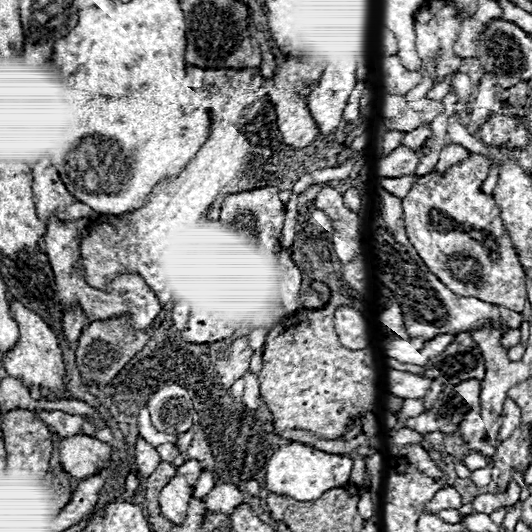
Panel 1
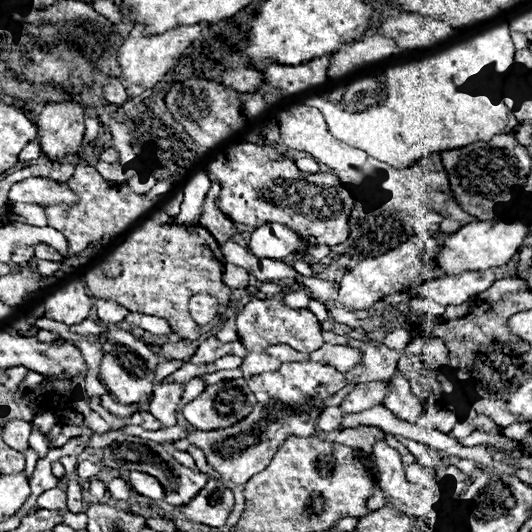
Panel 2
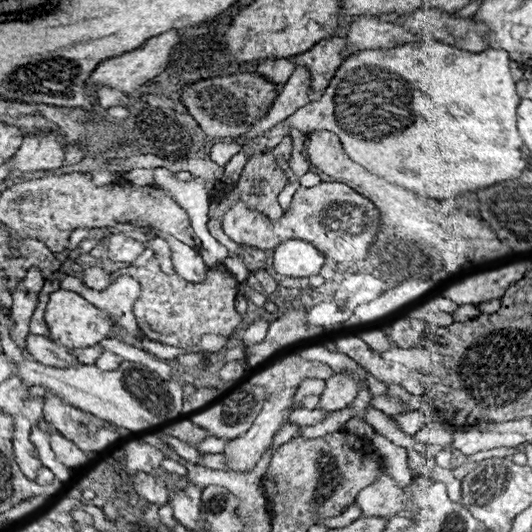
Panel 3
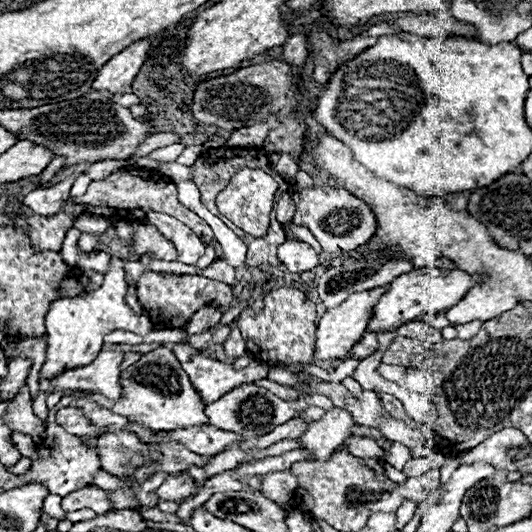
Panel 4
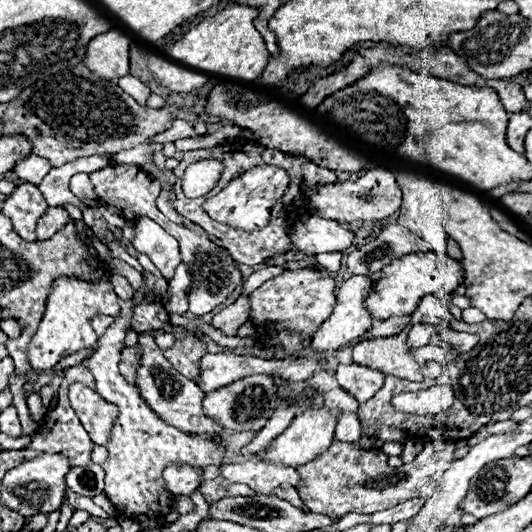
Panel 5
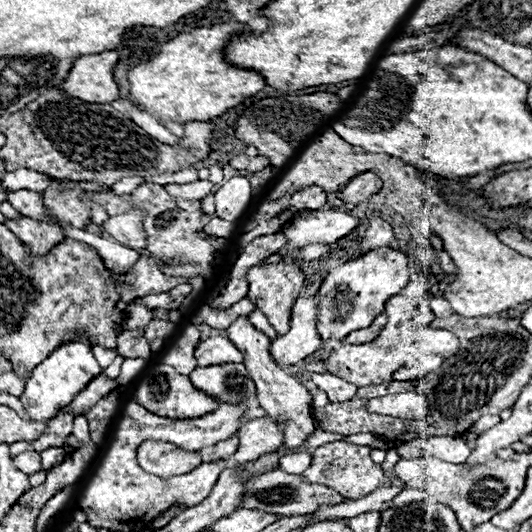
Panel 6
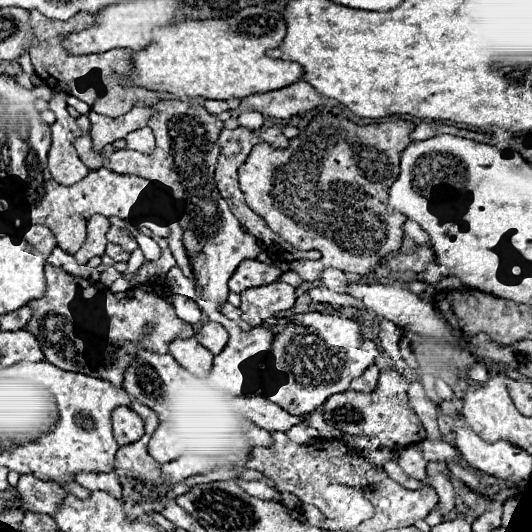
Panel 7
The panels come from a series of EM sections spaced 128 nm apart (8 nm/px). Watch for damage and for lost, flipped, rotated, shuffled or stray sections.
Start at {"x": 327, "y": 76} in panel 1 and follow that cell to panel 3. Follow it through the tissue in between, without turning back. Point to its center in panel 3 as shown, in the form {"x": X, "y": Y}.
{"x": 478, "y": 287}

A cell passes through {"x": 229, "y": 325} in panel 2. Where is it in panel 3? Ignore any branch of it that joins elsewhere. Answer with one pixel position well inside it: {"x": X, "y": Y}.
{"x": 255, "y": 334}

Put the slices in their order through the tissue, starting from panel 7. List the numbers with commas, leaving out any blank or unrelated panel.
7, 6, 5, 4, 3, 2, 1

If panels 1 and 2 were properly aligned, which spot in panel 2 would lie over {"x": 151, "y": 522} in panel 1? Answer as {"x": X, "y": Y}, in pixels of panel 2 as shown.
{"x": 21, "y": 166}

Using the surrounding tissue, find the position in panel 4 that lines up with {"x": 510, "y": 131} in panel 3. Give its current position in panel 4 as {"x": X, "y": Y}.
{"x": 515, "y": 124}

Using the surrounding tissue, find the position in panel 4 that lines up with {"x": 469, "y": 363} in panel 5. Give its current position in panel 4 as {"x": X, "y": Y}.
{"x": 451, "y": 381}

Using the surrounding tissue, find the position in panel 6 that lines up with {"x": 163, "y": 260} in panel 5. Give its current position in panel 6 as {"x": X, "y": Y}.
{"x": 194, "y": 277}

